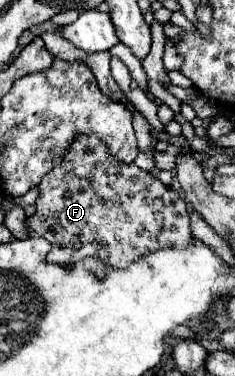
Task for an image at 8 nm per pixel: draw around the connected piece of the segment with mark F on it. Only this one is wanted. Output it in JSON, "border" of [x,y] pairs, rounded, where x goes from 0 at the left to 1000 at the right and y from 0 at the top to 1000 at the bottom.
{"border":[[[332,362],[298,399],[272,410],[272,431],[196,463],[170,484],[170,521],[153,532],[153,569],[119,580],[119,606],[136,622],[179,622],[221,644],[213,697],[238,702],[323,702],[366,681],[409,681],[468,707],[545,707],[579,676],[613,665],[672,665],[681,654],[800,654],[817,638],[791,532],[740,500],[698,495],[672,473],[630,468],[579,436],[494,431],[443,378],[400,362]]]}

